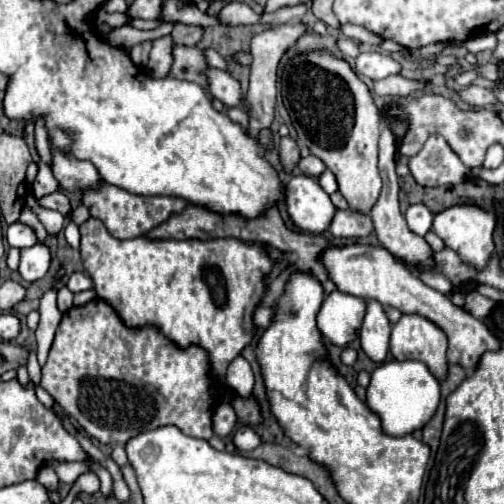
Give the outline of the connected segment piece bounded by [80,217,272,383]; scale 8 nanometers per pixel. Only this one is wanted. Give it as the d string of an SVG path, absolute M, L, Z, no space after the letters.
M86 219L80 225L80 255L84 269L92 277L94 291L100 299L110 303L128 327L158 325L162 333L178 347L192 343L206 347L210 353L212 375L226 383L226 367L252 341L254 325L252 313L264 295L264 275L270 273L272 261L264 243L246 243L234 237L224 239L150 239L146 235L136 239L116 239L108 233L100 219Z

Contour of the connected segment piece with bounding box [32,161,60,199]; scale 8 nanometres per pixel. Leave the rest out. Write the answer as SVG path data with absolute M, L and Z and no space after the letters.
M38 161L38 165L40 165L38 177L36 177L36 181L32 183L32 193L34 193L36 199L40 199L40 197L44 197L44 195L50 195L50 193L54 193L54 191L60 189L58 181L56 181L54 175L52 175L52 169L50 169L48 165L40 163L40 161Z

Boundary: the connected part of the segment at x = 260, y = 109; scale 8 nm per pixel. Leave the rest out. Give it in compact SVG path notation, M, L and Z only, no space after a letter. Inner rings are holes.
M288 23L288 25L278 25L278 27L272 27L268 31L262 31L262 33L256 33L252 37L250 43L250 52L253 56L253 62L250 68L250 81L249 88L246 94L244 102L244 111L248 113L249 124L247 127L247 133L254 138L254 141L258 143L260 151L262 145L258 141L258 134L262 129L269 129L274 120L275 105L276 105L276 69L278 69L278 61L280 57L286 53L286 49L290 45L296 43L296 39L306 31L306 27L302 23Z

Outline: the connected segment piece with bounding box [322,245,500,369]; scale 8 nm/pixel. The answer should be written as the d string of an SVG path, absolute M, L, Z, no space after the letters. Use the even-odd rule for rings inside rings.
M372 245L330 247L322 253L322 263L326 265L330 279L336 283L338 291L360 299L378 299L384 307L396 307L402 313L418 313L434 321L448 337L448 363L456 363L464 369L476 369L480 357L486 351L500 349L500 341L488 331L488 327L482 321L454 307L446 295L424 285L414 273L410 273L404 265L392 259L384 247Z

